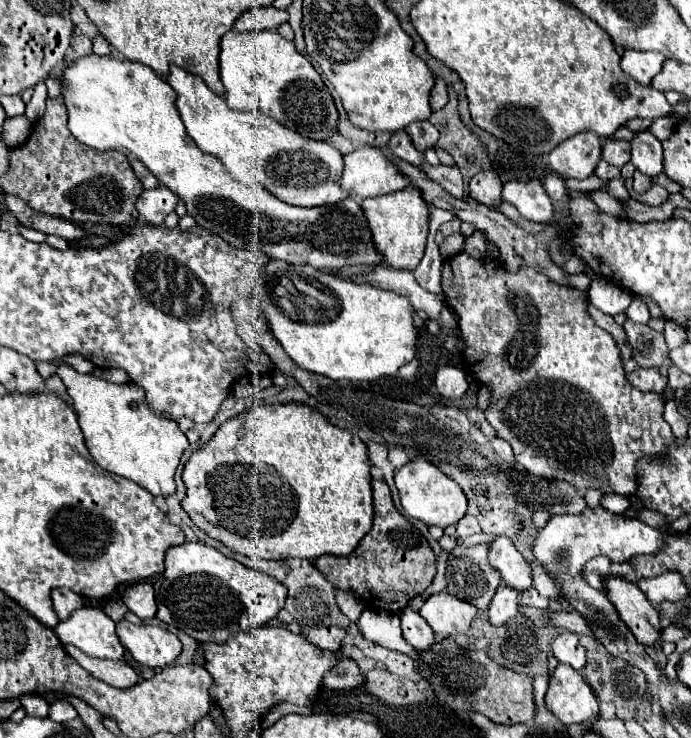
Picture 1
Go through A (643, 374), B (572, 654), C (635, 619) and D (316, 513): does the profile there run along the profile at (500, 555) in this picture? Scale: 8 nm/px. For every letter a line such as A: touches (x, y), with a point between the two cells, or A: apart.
A: apart
B: apart
C: apart
D: apart

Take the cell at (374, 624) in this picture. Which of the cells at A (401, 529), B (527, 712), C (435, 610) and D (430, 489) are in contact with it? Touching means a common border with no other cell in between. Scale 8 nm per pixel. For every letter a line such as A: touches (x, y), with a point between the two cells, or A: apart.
A: touches (382, 610)
B: touches (421, 659)
C: apart
D: apart

